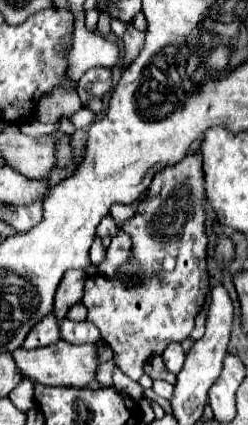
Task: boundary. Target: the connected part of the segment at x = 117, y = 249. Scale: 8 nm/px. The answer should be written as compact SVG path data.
M117 232L113 238L111 238L111 244L107 248L107 254L105 254L105 260L99 264L99 272L105 274L105 276L113 276L115 270L119 268L121 260L127 260L129 258L129 250L131 250L131 240L125 232Z

